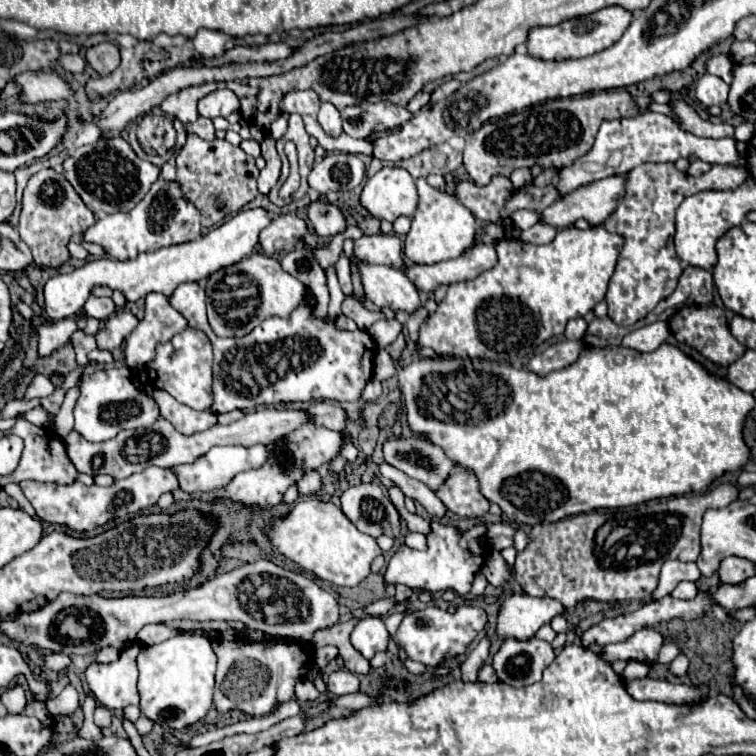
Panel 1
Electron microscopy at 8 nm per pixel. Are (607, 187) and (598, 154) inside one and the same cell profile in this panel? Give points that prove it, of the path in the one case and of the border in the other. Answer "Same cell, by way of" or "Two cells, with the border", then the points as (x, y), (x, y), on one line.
Two cells, with the border (559, 198), (570, 195), (570, 192), (573, 192), (576, 188), (594, 182), (594, 180), (601, 180), (608, 176), (627, 175)

